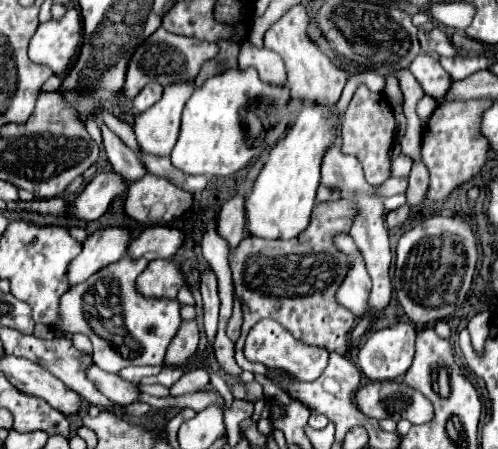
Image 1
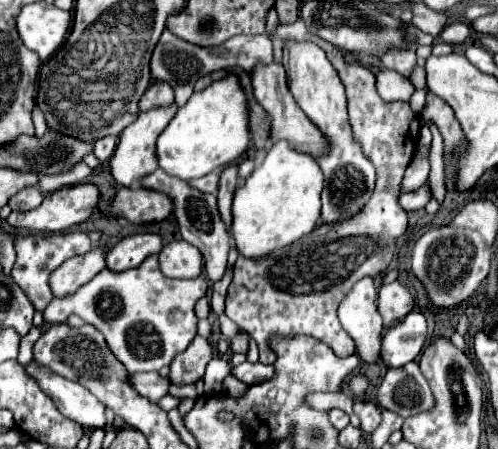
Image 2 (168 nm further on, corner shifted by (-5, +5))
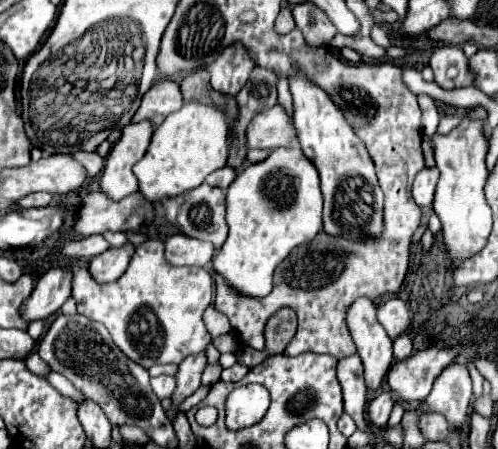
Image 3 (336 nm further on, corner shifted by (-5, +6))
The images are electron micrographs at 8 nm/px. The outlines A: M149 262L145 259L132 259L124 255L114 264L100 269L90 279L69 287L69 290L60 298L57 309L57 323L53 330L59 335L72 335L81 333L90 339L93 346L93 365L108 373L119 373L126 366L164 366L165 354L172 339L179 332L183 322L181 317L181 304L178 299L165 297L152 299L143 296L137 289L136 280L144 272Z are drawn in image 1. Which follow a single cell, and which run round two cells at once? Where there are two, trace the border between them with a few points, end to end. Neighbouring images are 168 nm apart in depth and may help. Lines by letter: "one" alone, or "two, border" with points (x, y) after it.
A: one

